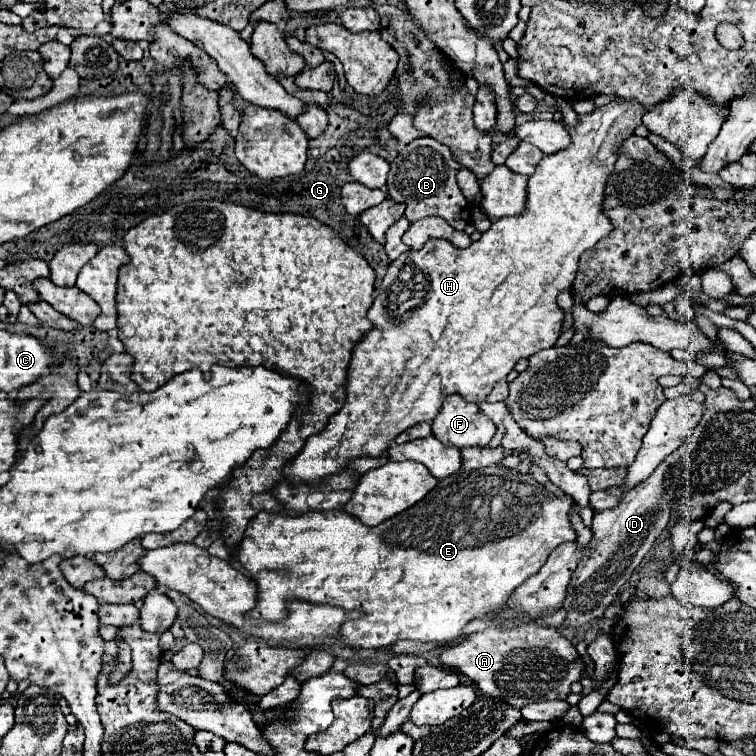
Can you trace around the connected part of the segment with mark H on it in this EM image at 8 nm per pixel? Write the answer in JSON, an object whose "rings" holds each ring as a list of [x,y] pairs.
{"rings":[[[621,101],[581,115],[577,127],[567,127],[571,145],[565,151],[545,155],[529,177],[527,203],[521,215],[495,219],[491,229],[467,249],[459,249],[445,239],[433,239],[423,249],[405,251],[389,263],[379,295],[367,311],[373,329],[353,351],[347,401],[329,419],[327,427],[311,435],[301,453],[285,465],[283,475],[291,485],[319,483],[341,473],[357,457],[381,457],[399,433],[423,421],[431,423],[441,411],[443,399],[451,393],[461,395],[467,403],[483,403],[493,385],[505,379],[521,357],[527,359],[555,345],[565,317],[557,305],[557,295],[571,289],[581,253],[595,247],[613,229],[611,221],[601,213],[605,181],[615,165],[611,159],[615,159],[621,141],[635,131],[646,111],[635,101]]]}

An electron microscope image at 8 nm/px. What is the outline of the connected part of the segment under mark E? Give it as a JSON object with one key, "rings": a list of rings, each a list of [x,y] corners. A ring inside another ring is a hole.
{"rings":[[[491,465],[485,469],[477,469],[477,471],[463,471],[463,473],[453,473],[449,477],[445,477],[425,499],[421,499],[419,503],[415,503],[413,507],[405,509],[403,513],[375,525],[375,527],[367,527],[361,521],[357,521],[357,517],[345,513],[345,511],[307,511],[303,515],[291,517],[291,515],[279,515],[279,513],[267,513],[261,511],[257,517],[253,517],[245,529],[245,535],[239,543],[239,547],[235,549],[233,557],[239,559],[241,569],[253,577],[253,581],[257,583],[257,605],[249,611],[249,619],[259,619],[259,621],[269,621],[269,623],[277,623],[281,619],[287,617],[287,603],[293,599],[299,601],[309,601],[309,603],[317,603],[317,605],[335,605],[335,607],[343,607],[343,609],[355,609],[359,611],[363,617],[359,619],[349,619],[341,625],[339,629],[339,637],[343,637],[345,645],[359,649],[381,649],[381,647],[389,647],[399,639],[413,639],[413,641],[453,641],[459,639],[465,625],[469,621],[473,621],[477,615],[485,615],[485,613],[497,613],[503,609],[503,605],[507,603],[509,595],[531,575],[535,575],[547,561],[549,553],[565,543],[565,541],[573,541],[577,535],[571,529],[569,523],[569,509],[571,509],[573,499],[571,497],[555,497],[555,499],[545,499],[545,495],[541,495],[541,485],[533,479],[531,473],[519,473],[517,469],[505,469],[499,465]]]}

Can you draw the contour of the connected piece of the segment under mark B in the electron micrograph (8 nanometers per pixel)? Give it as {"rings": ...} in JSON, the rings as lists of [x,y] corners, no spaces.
{"rings":[[[419,137],[411,141],[393,161],[391,161],[391,171],[387,179],[389,187],[389,197],[397,203],[405,203],[405,217],[413,223],[423,217],[443,217],[451,227],[463,231],[465,225],[471,219],[471,209],[457,185],[457,171],[459,163],[455,161],[453,153],[449,147],[443,143],[429,139],[429,137]]]}

